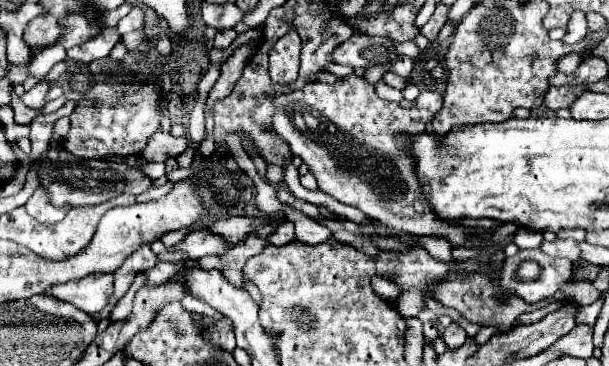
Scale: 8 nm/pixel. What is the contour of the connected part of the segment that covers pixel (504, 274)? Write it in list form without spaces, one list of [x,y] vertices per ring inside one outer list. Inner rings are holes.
[[[527,249],[527,251],[521,251],[517,257],[505,259],[505,263],[501,267],[499,283],[501,283],[503,291],[513,291],[523,301],[533,303],[533,301],[541,301],[543,297],[555,295],[555,291],[561,289],[571,279],[573,279],[573,263],[571,261],[553,259],[553,257],[547,257],[543,251]],[[523,259],[535,259],[541,265],[539,279],[523,283],[515,277],[515,269],[517,269],[519,261],[523,261]]]

